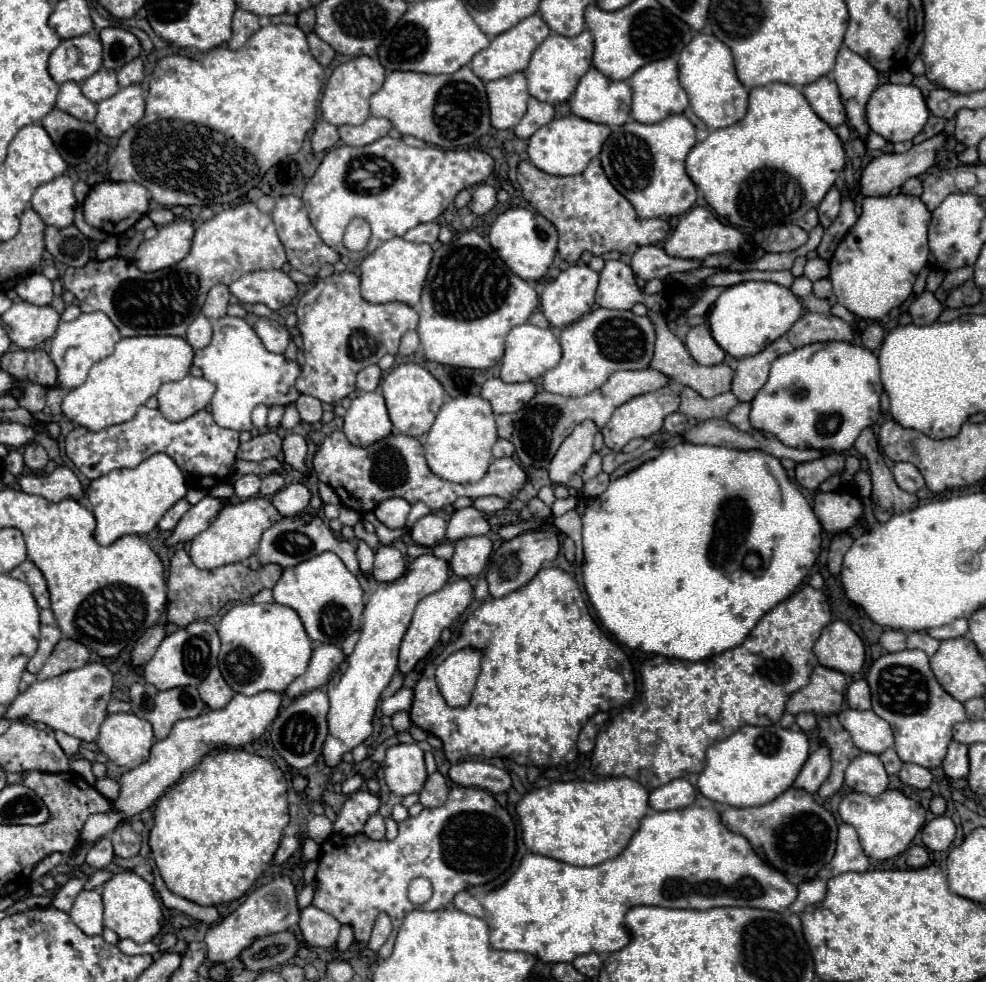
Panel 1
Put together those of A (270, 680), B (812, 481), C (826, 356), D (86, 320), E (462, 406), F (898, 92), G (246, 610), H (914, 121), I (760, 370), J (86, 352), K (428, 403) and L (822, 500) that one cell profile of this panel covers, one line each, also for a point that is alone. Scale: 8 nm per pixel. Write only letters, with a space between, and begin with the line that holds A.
A G
B
C
D J
E
F H
I
K
L

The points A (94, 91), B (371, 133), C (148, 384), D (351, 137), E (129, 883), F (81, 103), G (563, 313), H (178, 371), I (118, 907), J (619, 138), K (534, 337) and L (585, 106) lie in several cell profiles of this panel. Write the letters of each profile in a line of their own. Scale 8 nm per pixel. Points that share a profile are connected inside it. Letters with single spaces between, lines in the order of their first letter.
A
B D
C H
E I
F
G
J
K
L

